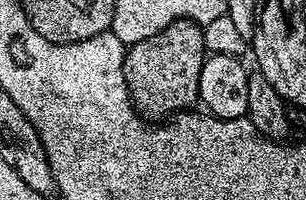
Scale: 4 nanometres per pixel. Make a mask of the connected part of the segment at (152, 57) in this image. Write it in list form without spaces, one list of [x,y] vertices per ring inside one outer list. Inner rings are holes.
[[[187,19],[177,20],[164,26],[160,34],[152,34],[152,38],[144,38],[144,42],[127,47],[126,57],[122,60],[126,89],[135,109],[143,117],[166,118],[193,109],[199,103],[200,70],[208,55],[206,36],[202,32],[205,31],[201,24]]]

